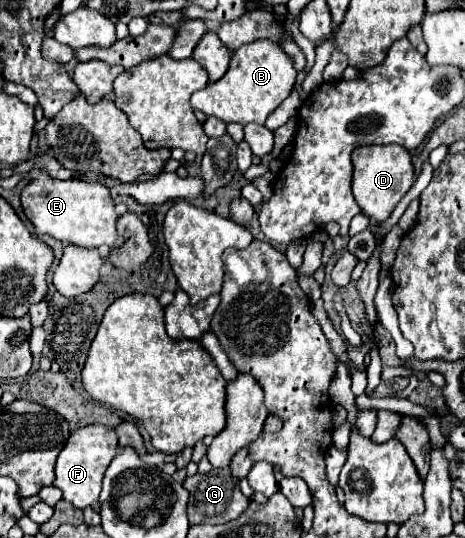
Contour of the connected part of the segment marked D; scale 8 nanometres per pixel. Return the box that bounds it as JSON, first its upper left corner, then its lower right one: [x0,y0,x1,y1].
[352,144,414,222]

